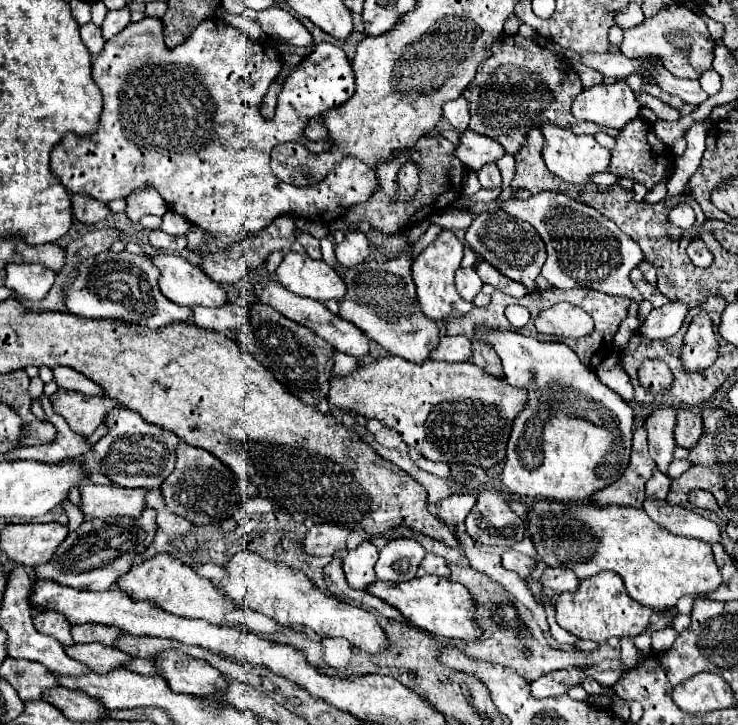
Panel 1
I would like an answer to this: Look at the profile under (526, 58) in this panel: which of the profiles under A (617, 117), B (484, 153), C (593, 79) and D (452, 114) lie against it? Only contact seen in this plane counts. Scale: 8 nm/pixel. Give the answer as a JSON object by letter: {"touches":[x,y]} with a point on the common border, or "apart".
{"A":{"touches":[588,120]},"B":{"touches":[489,138]},"C":{"touches":[579,78]},"D":{"touches":[468,109]}}

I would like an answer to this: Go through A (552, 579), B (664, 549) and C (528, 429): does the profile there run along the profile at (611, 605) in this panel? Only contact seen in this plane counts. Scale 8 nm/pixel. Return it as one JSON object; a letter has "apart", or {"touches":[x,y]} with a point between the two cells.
{"A":{"touches":[570,591]},"B":{"touches":[624,587]},"C":"apart"}

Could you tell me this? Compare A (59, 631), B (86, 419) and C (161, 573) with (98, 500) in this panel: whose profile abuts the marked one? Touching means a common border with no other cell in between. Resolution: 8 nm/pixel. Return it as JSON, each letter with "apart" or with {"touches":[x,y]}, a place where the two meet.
{"A":"apart","B":"apart","C":"apart"}

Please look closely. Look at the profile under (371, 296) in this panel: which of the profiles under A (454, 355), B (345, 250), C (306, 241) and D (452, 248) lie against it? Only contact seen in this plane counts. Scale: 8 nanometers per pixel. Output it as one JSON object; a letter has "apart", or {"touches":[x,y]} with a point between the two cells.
{"A":{"touches":[434,348]},"B":{"touches":[356,264]},"C":"apart","D":{"touches":[417,296]}}

